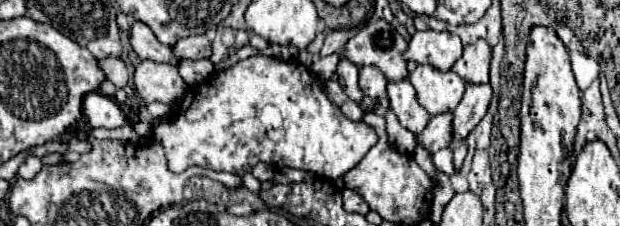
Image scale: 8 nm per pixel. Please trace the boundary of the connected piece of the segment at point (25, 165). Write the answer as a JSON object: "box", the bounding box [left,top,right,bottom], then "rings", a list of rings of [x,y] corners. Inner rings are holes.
{"box":[18,155,42,179],"rings":[[[28,155],[28,157],[22,161],[22,165],[20,165],[20,169],[18,169],[18,175],[24,177],[24,179],[30,179],[30,177],[34,177],[40,169],[42,169],[42,161],[40,161],[40,157],[36,157],[36,155]]]}

